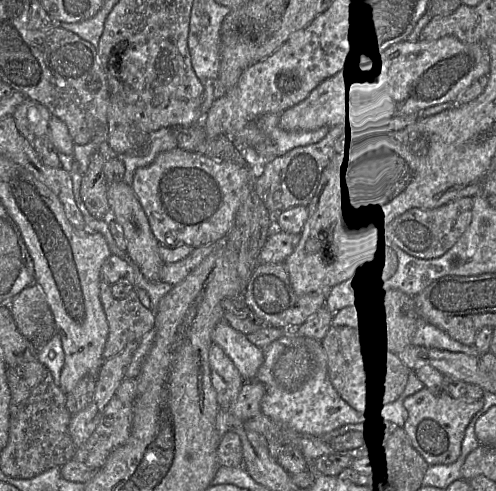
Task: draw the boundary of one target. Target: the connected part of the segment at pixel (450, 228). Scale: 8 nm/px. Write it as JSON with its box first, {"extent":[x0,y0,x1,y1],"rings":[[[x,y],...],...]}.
{"extent":[381,197,473,259],"rings":[[[463,197],[431,210],[410,209],[384,231],[381,240],[420,259],[438,258],[460,238],[471,222],[473,197]]]}

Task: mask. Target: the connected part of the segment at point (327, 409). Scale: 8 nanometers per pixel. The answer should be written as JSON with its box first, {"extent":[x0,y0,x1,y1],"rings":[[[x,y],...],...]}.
{"extent":[255,330,424,436],"rings":[[[286,330],[285,334],[264,350],[264,361],[255,380],[266,388],[261,411],[275,421],[312,436],[322,436],[355,419],[379,421],[392,426],[396,432],[405,432],[408,413],[404,400],[424,388],[414,371],[410,371],[400,400],[393,406],[374,410],[365,404],[351,404],[334,388],[328,376],[327,355],[321,341]]]}

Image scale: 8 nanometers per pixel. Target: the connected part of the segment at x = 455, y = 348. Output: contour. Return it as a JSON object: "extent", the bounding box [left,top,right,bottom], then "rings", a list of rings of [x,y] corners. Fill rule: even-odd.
{"extent":[411,319,480,356],"rings":[[[418,319],[416,331],[411,340],[411,344],[415,346],[429,347],[450,352],[464,353],[470,356],[480,356],[475,345],[465,345],[453,338],[440,328]]]}

